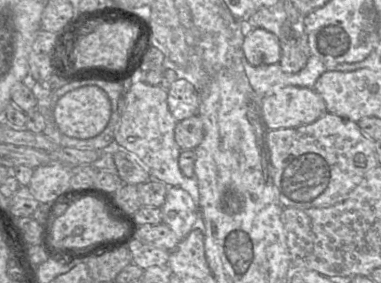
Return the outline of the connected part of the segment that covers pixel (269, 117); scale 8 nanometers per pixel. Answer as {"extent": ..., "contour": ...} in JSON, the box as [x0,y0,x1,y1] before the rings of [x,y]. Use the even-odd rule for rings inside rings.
{"extent":[263,88,325,130],"contour":[[[273,88],[263,99],[263,122],[269,130],[311,124],[325,114],[325,102],[313,88]]]}

